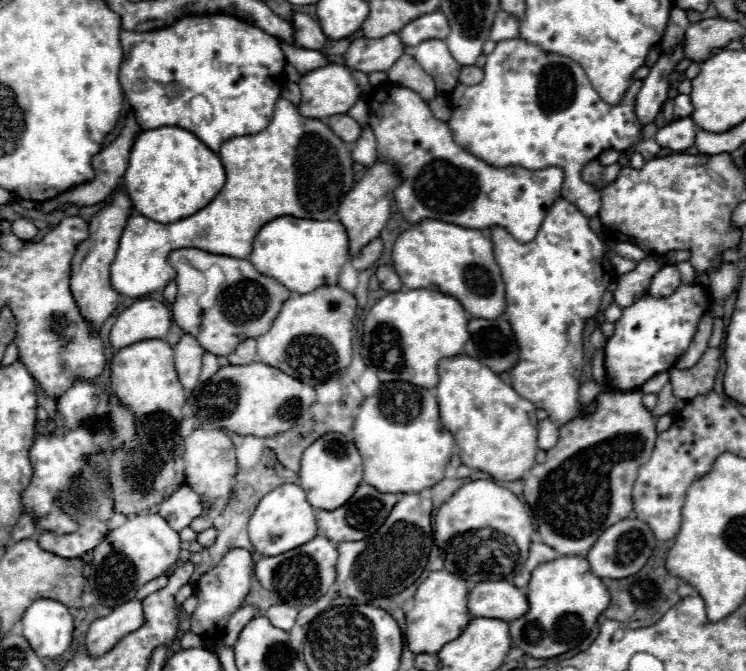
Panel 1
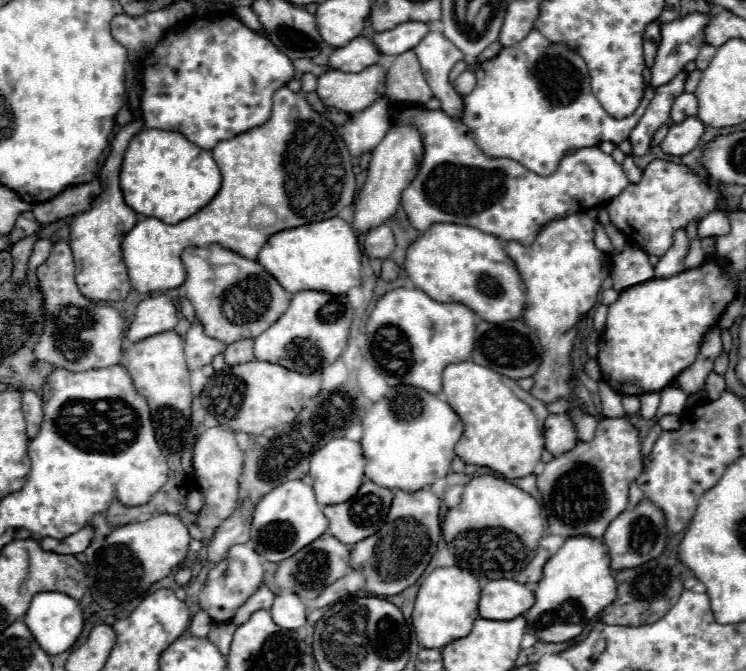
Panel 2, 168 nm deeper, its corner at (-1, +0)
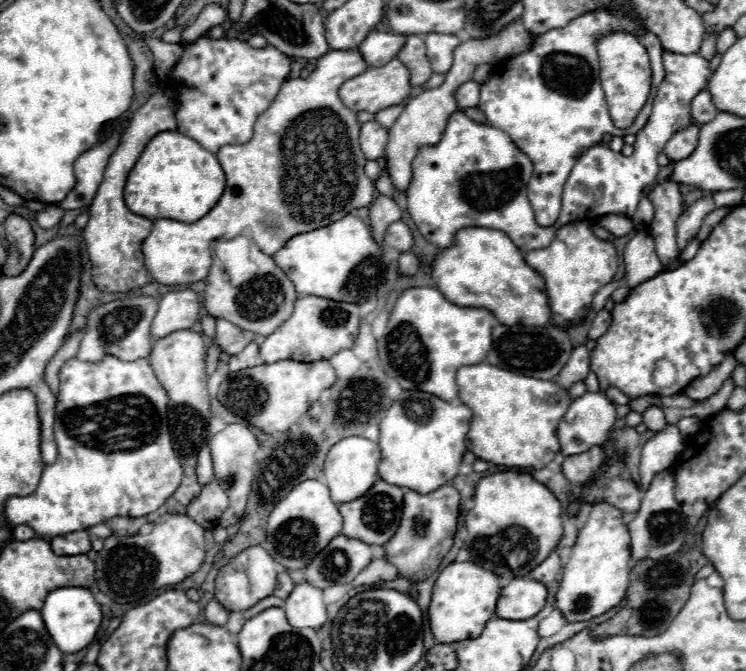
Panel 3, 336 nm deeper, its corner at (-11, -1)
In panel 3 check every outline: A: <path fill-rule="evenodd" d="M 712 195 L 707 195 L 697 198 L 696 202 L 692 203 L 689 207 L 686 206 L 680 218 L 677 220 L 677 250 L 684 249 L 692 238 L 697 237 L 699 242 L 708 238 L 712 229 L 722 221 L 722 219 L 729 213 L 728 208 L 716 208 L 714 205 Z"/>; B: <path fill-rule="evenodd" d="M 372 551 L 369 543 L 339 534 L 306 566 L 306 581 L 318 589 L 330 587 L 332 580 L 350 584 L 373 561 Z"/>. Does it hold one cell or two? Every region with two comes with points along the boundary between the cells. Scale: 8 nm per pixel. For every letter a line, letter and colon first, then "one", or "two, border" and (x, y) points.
A: two, border (715, 208), (703, 219), (696, 236)
B: one

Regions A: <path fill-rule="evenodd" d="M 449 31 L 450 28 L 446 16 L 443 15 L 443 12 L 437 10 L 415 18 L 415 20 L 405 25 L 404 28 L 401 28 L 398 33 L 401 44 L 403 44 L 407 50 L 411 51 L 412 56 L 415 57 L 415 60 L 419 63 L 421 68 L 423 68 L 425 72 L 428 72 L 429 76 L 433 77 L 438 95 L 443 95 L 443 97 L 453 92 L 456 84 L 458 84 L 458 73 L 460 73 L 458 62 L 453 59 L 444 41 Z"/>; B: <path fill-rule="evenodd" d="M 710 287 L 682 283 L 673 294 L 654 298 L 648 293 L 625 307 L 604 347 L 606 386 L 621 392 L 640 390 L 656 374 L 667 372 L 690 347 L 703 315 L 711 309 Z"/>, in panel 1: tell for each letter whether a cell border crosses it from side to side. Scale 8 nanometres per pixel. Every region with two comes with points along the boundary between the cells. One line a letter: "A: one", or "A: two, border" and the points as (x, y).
A: two, border (443, 40), (439, 38), (424, 39), (409, 50)
B: one

